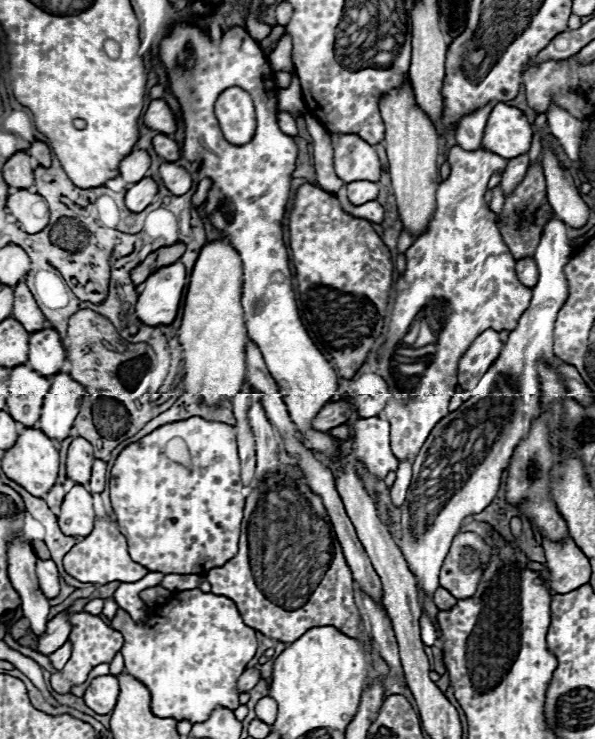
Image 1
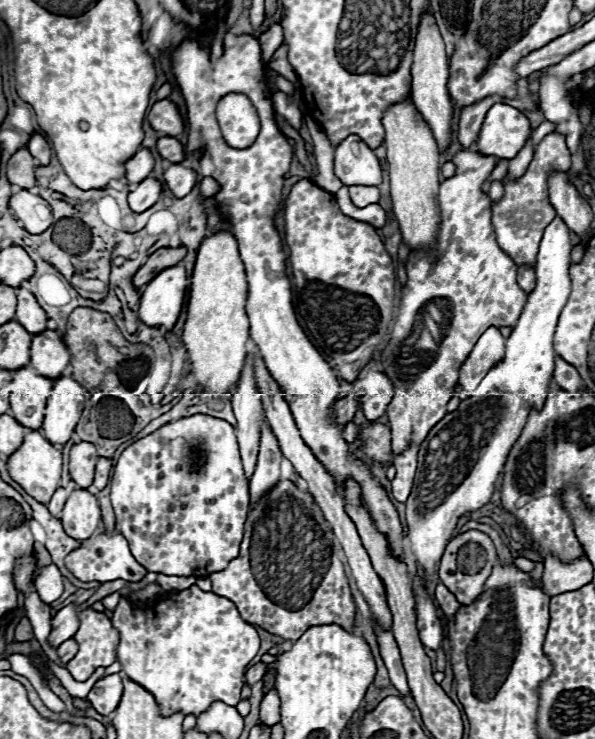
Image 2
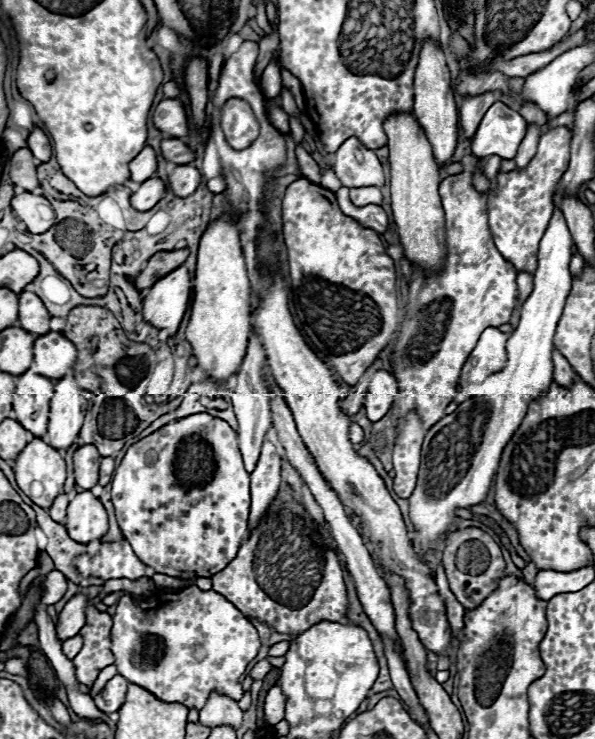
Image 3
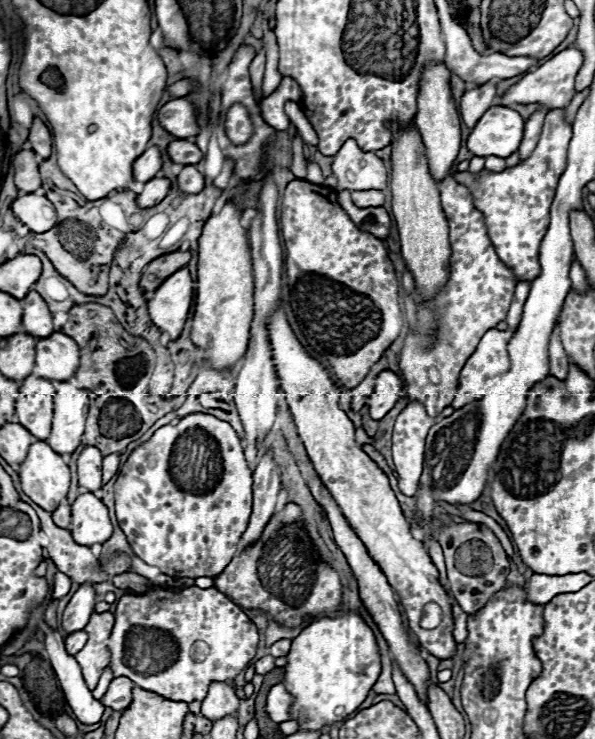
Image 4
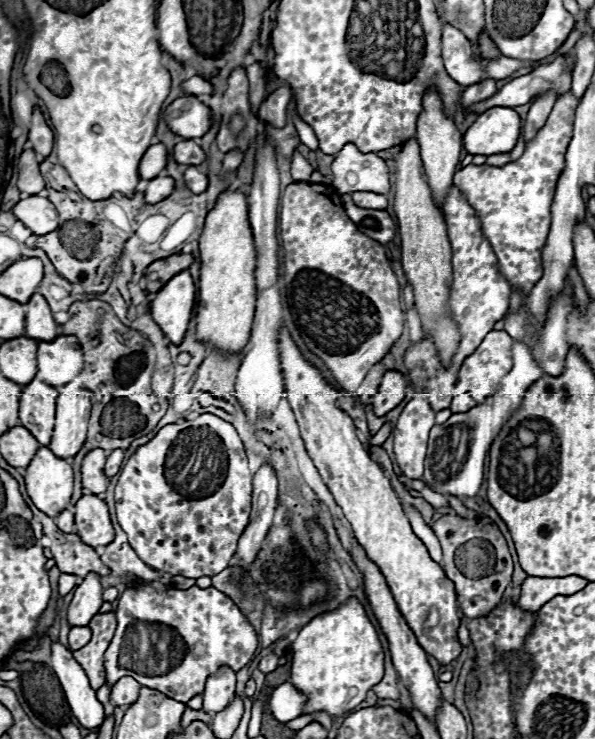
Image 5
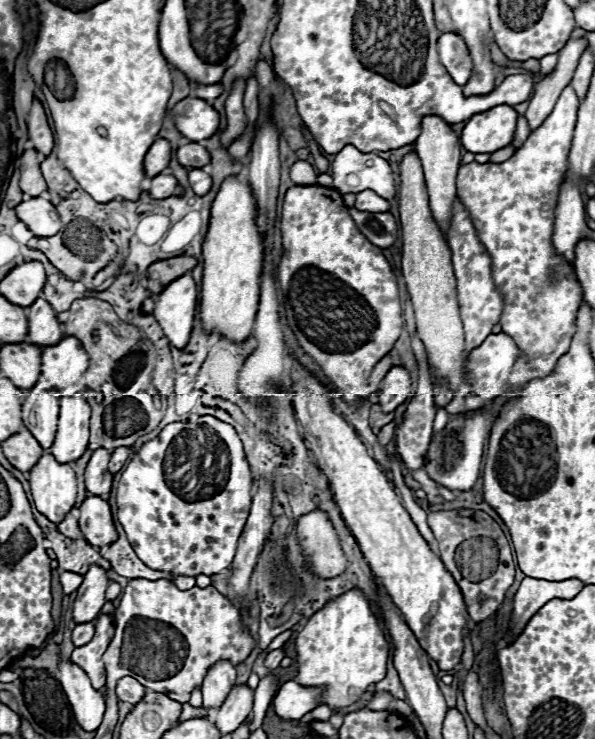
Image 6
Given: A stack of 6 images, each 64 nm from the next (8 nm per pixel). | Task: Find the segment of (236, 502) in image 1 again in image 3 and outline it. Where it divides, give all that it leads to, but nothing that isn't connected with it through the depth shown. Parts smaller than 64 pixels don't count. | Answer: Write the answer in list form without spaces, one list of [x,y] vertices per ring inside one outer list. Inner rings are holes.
[[[206,412],[162,426],[128,448],[112,476],[112,502],[124,538],[144,564],[174,578],[212,578],[234,560],[244,534],[248,532],[250,475],[244,468],[236,431],[228,422]],[[202,440],[212,444],[212,476],[202,476]]]

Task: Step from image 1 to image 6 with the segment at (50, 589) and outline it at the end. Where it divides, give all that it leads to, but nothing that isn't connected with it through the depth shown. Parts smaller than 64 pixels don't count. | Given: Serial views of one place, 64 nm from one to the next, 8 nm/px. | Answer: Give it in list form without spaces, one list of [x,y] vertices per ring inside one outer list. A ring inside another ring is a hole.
[[[60,572],[60,582],[64,588],[64,594],[70,594],[82,584],[82,576],[76,572]]]

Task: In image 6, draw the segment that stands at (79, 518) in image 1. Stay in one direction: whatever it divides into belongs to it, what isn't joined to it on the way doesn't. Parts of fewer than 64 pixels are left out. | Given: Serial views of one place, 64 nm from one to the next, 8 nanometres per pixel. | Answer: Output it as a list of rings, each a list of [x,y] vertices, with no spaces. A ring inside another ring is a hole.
[[[88,496],[80,506],[80,530],[92,546],[108,546],[118,540],[116,526],[112,522],[110,504],[100,496]]]

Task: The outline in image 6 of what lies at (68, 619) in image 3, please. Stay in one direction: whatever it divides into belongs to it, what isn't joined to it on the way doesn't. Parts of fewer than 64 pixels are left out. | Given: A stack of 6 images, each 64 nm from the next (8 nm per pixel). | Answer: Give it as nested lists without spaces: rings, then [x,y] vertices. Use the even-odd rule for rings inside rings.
[[[92,564],[92,568],[84,574],[84,582],[78,588],[78,596],[74,600],[74,620],[80,622],[90,622],[94,620],[102,606],[106,604],[106,588],[108,588],[108,576],[106,570],[100,568],[98,564]]]

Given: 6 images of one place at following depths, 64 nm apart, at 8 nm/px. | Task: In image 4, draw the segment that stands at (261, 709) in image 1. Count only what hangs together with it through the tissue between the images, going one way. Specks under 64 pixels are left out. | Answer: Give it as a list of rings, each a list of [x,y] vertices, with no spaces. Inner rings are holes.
[[[276,684],[272,686],[270,694],[268,694],[268,704],[266,704],[266,712],[270,714],[270,718],[274,722],[286,722],[292,718],[290,710],[294,704],[294,696],[284,688],[284,684]]]

